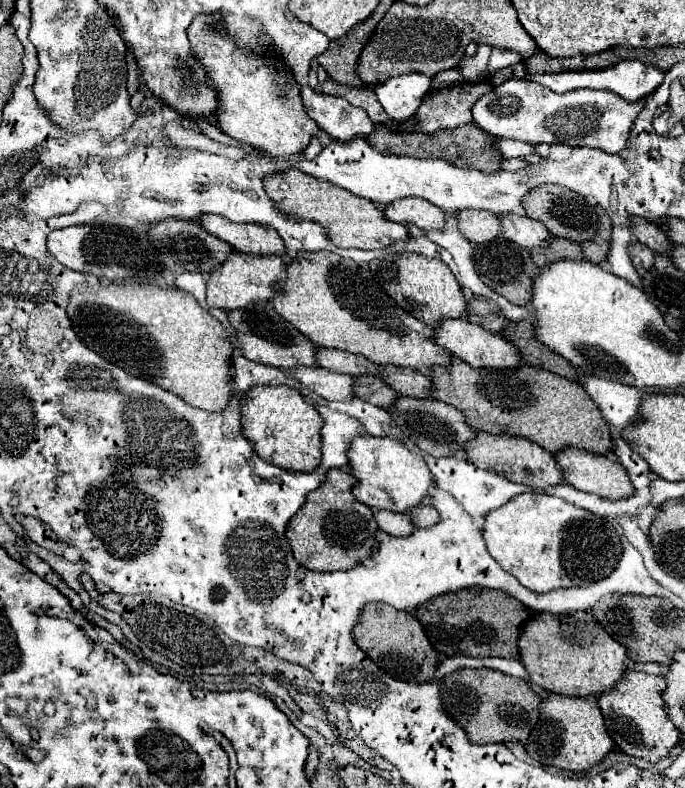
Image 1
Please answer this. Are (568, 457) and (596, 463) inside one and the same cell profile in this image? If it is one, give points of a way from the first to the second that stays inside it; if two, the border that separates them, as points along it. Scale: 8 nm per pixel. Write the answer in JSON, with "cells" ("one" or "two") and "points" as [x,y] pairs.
{"cells":"one","points":[[582,459]]}

